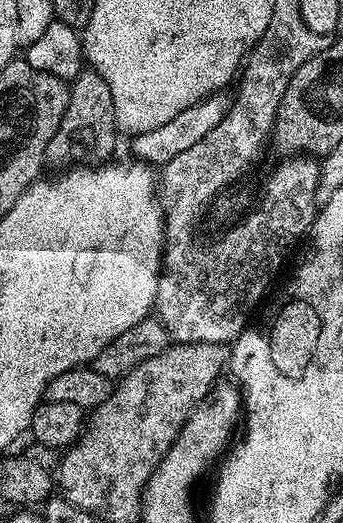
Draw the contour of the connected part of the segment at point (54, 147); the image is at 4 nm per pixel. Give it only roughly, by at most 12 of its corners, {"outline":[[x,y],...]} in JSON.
{"outline":[[82,69],[46,159],[104,164],[114,157],[115,100]]}

